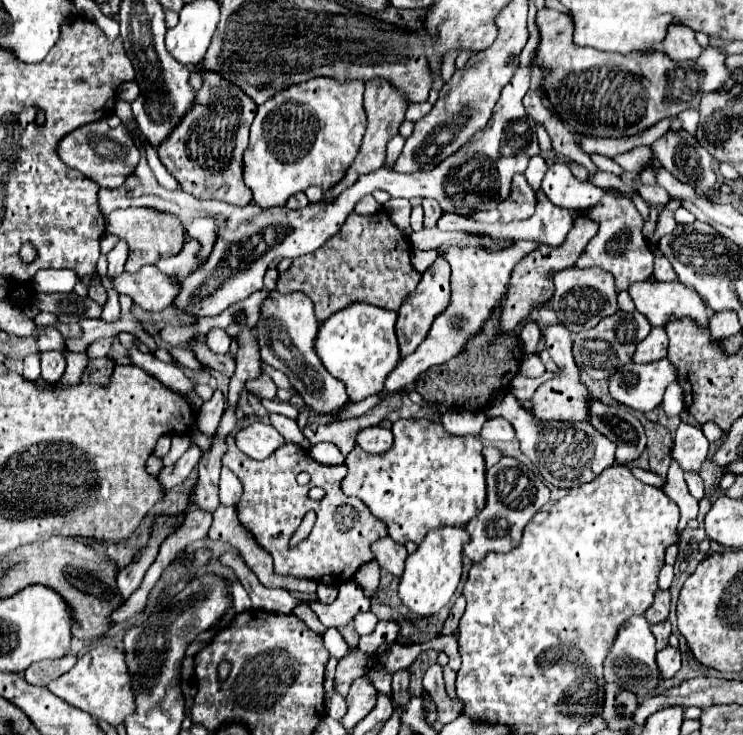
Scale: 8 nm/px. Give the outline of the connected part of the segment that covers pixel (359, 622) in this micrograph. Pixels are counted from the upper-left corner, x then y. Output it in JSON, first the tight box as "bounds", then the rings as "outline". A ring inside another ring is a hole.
{"bounds":[354,612,378,636],"outline":[[[360,612],[354,616],[354,628],[360,636],[364,634],[370,634],[378,624],[378,618],[372,614],[372,612]]]}

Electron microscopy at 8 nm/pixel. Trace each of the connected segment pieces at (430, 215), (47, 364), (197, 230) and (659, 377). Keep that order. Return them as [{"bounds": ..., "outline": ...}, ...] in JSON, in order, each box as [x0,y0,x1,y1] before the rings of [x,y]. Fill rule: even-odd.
[{"bounds":[422,198,442,230],"outline":[[[424,198],[422,208],[424,208],[424,230],[436,228],[436,224],[442,216],[442,210],[438,210],[438,202],[430,202],[430,198]]]},{"bounds":[42,352,66,384],"outline":[[[42,352],[42,378],[48,384],[56,384],[64,374],[66,358],[62,352]]]},{"bounds":[186,218,216,260],"outline":[[[198,218],[198,220],[194,220],[194,222],[188,226],[186,234],[202,244],[202,254],[200,254],[200,258],[202,258],[202,260],[208,258],[208,254],[210,254],[210,250],[212,250],[212,246],[214,246],[214,240],[216,240],[214,220],[212,220],[212,218]]]},{"bounds":[610,358,676,412],"outline":[[[668,358],[652,364],[628,362],[610,376],[610,396],[638,412],[654,410],[664,396],[668,384],[676,380],[676,368]]]}]

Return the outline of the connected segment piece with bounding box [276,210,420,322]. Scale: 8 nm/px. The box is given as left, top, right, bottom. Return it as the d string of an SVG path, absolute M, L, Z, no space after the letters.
M386 210L372 216L350 212L336 236L326 240L314 254L292 260L292 266L280 274L276 290L280 294L306 294L314 304L318 322L350 304L372 304L396 312L420 282L420 274L410 264L410 250L406 234L390 222Z

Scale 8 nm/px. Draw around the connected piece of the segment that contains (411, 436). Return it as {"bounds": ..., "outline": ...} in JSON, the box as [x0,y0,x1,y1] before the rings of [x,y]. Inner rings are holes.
{"bounds":[342,418,486,544],"outline":[[[428,418],[396,420],[392,426],[394,446],[384,454],[368,454],[360,446],[354,446],[346,456],[344,466],[348,468],[342,480],[342,490],[348,496],[360,498],[370,512],[388,526],[388,534],[394,542],[416,542],[420,544],[428,530],[440,526],[466,526],[486,504],[486,466],[482,458],[482,442],[476,436],[450,436],[444,432],[440,422]]]}

